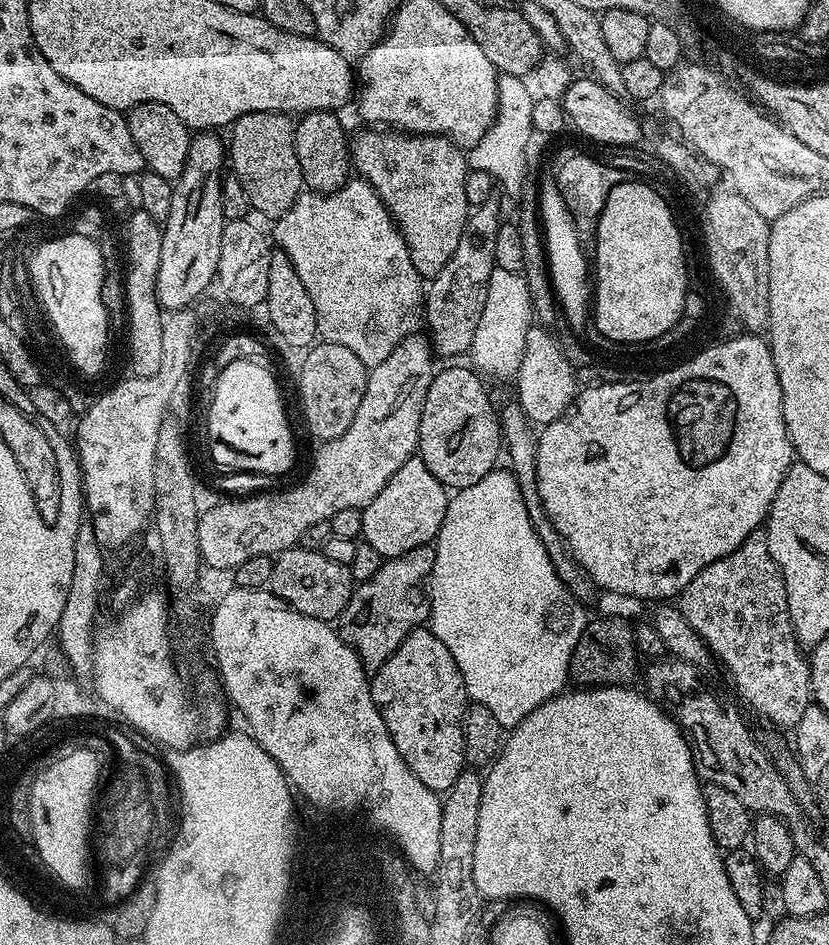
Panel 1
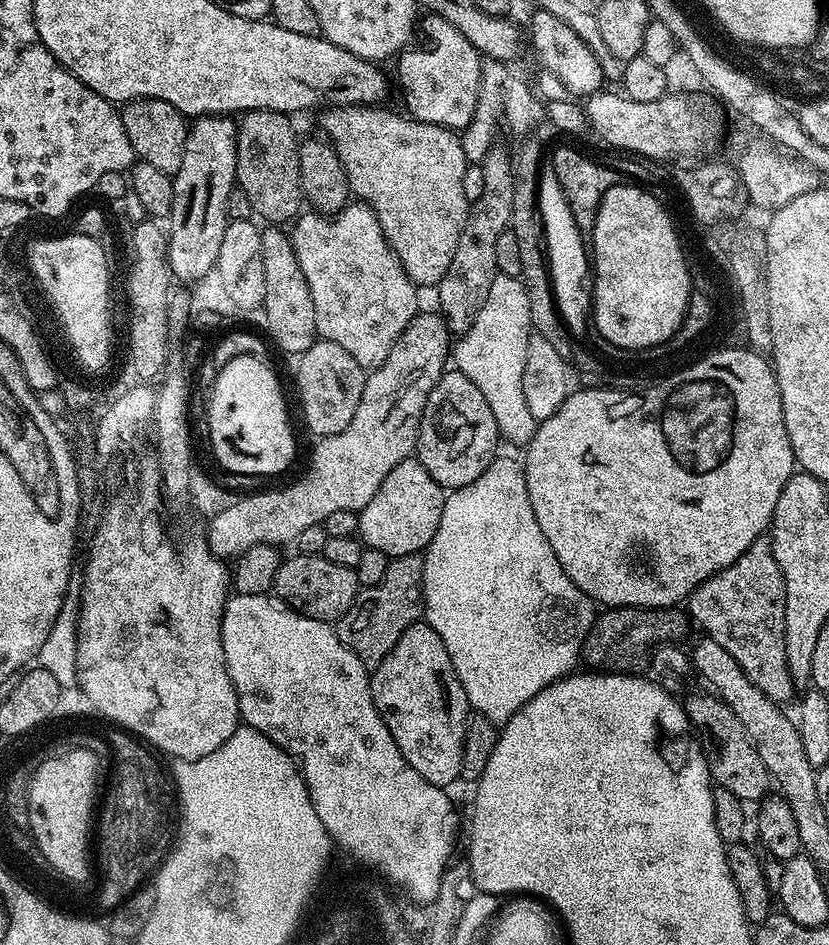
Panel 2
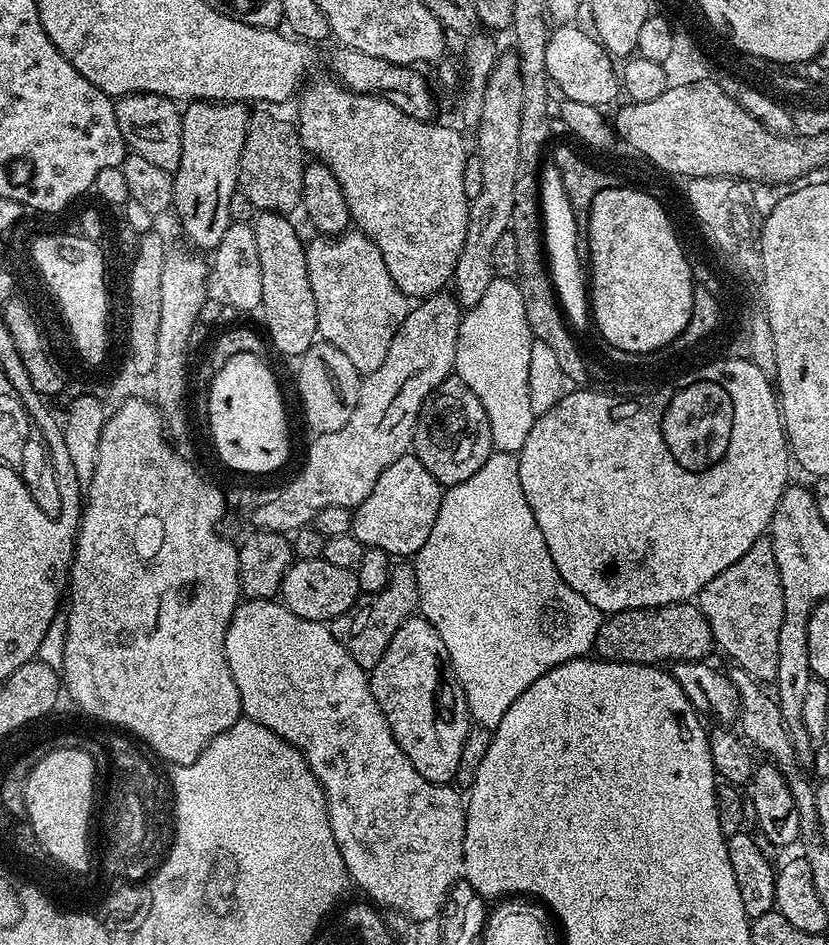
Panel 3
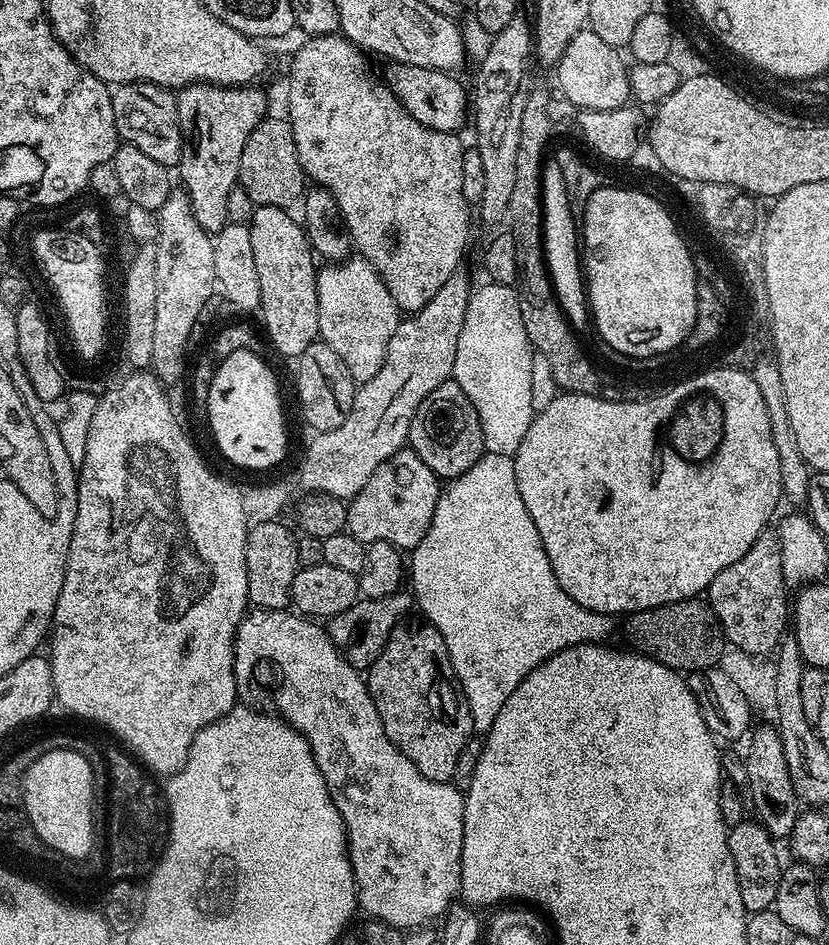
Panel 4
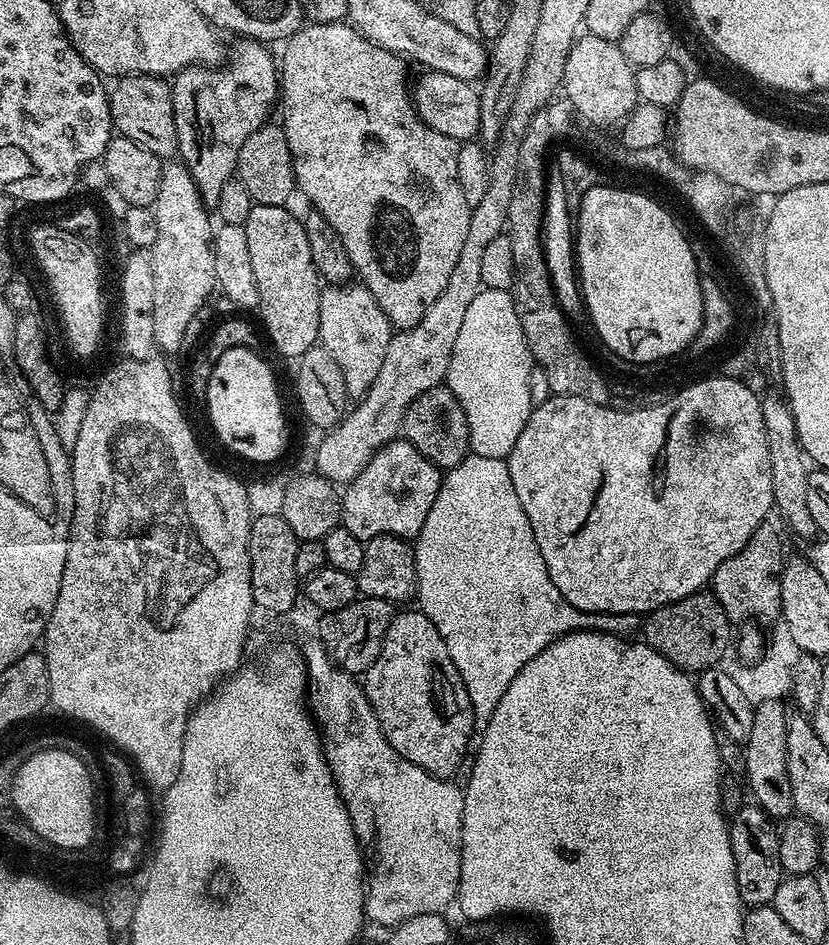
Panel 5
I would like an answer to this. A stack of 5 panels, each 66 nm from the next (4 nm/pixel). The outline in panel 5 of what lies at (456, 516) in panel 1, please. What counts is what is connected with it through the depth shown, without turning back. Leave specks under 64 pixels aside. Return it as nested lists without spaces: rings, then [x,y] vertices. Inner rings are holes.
[[[470,454],[458,466],[447,469],[440,482],[438,498],[434,498],[434,506],[430,506],[422,530],[414,537],[414,551],[414,596],[420,599],[419,611],[434,622],[438,634],[442,634],[442,642],[446,642],[450,662],[454,662],[466,686],[472,707],[472,727],[477,733],[486,730],[490,714],[494,714],[498,702],[502,702],[502,694],[506,694],[506,686],[514,682],[518,670],[558,637],[591,630],[632,638],[635,632],[637,635],[641,631],[641,613],[583,612],[558,594],[558,586],[550,579],[550,570],[546,570],[542,550],[538,550],[538,538],[534,538],[534,530],[530,530],[530,518],[526,518],[526,510],[522,510],[522,502],[518,502],[518,493],[514,491],[514,482],[510,482],[507,459]]]

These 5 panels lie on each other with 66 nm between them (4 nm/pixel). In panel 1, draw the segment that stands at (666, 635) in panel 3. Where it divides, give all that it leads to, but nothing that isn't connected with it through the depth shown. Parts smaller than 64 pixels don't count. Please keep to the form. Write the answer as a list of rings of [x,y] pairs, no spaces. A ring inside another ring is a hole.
[[[612,616],[609,620],[589,619],[588,625],[582,630],[582,638],[578,638],[578,646],[574,646],[574,654],[570,658],[570,670],[568,675],[571,683],[576,686],[587,686],[590,688],[609,688],[610,686],[632,686],[636,680],[636,649],[633,625],[624,620]]]

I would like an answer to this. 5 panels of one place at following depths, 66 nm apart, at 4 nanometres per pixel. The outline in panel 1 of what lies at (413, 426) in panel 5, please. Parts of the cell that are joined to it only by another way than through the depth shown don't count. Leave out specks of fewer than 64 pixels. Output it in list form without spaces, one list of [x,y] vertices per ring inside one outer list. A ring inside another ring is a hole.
[[[441,367],[430,382],[430,390],[426,390],[418,458],[426,462],[426,470],[449,490],[474,486],[478,478],[486,478],[486,474],[497,467],[499,460],[496,459],[502,456],[498,408],[492,405],[483,382],[471,367]]]

